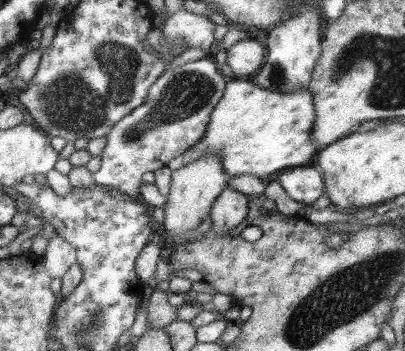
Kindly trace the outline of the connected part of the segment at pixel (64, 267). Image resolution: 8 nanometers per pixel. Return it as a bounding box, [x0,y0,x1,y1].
[41,233,77,279]

